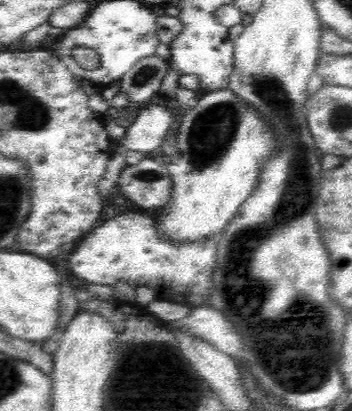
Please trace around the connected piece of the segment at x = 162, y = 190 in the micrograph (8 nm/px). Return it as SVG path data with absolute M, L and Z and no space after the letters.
M132 167L120 173L118 185L126 199L134 201L138 211L144 209L164 209L172 197L172 177L158 177L158 179L144 179L132 175Z

